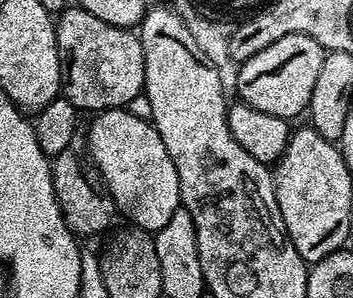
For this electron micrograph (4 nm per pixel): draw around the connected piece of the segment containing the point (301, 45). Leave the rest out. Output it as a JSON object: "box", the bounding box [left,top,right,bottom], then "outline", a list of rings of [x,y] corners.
{"box":[238,35,327,119],"outline":[[[284,35],[284,39],[276,39],[264,51],[256,51],[252,59],[241,62],[238,69],[238,93],[241,104],[251,105],[256,111],[264,111],[264,115],[276,115],[287,119],[295,119],[307,112],[312,99],[312,87],[316,87],[316,79],[320,75],[320,63],[324,63],[327,50],[322,49],[316,39],[308,35]]]}

